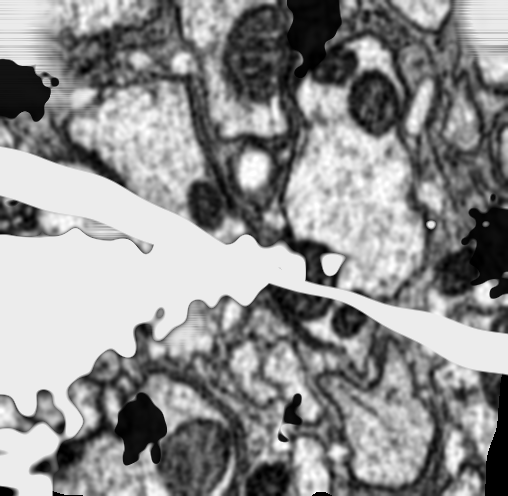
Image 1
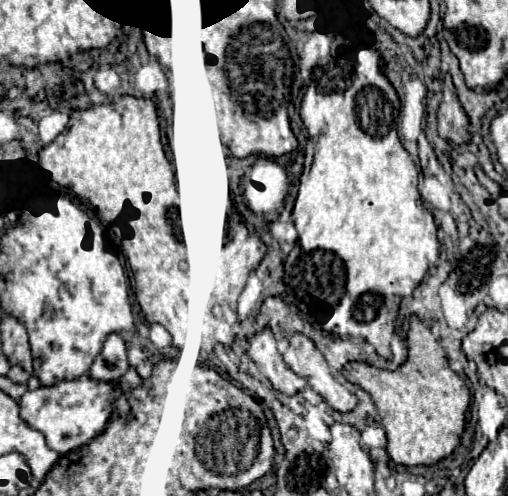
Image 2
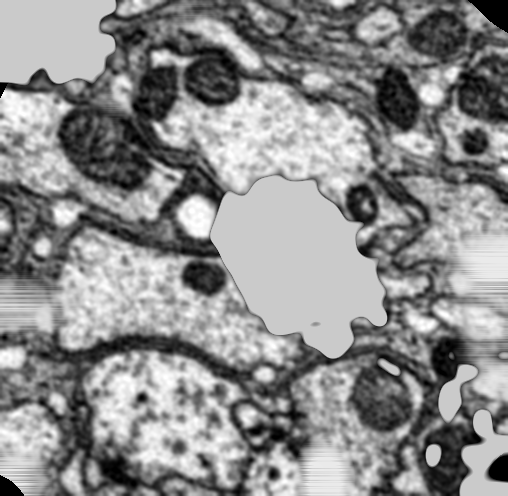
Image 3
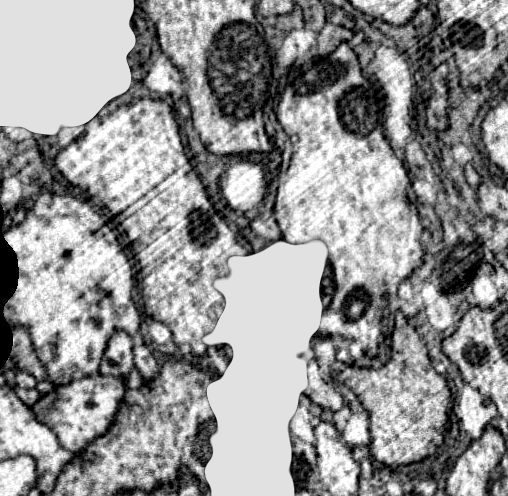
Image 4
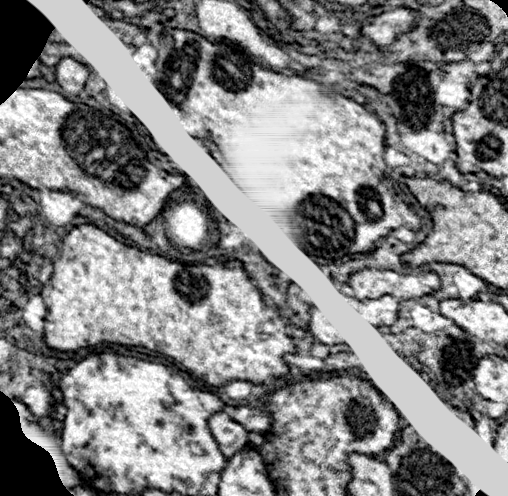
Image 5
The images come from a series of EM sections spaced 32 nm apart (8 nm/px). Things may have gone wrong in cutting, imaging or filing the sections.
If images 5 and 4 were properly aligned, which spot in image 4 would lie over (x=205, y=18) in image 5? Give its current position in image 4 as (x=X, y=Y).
(x=377, y=57)

